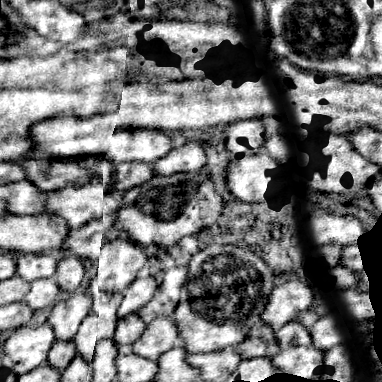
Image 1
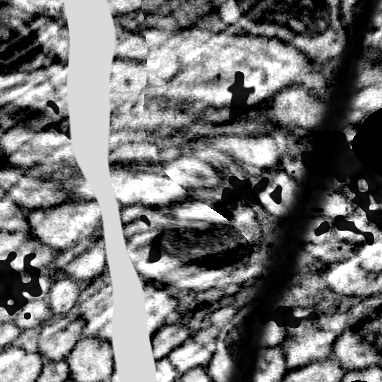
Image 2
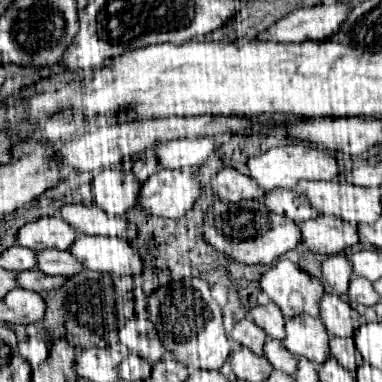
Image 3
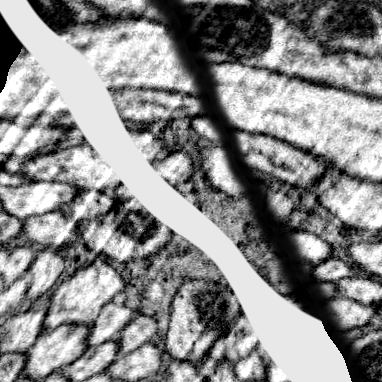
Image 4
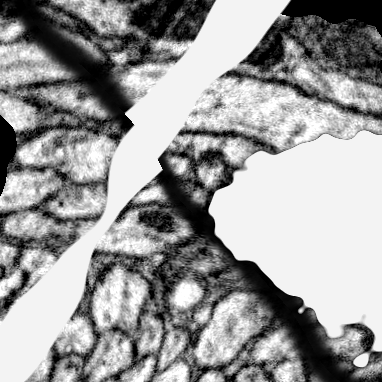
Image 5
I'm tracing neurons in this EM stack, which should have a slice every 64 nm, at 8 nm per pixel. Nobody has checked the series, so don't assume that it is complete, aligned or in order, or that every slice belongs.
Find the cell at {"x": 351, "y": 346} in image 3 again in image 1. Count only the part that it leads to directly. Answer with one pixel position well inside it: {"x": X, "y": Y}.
{"x": 62, "y": 354}

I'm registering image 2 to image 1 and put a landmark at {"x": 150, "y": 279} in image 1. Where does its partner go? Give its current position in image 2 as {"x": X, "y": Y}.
{"x": 187, "y": 322}

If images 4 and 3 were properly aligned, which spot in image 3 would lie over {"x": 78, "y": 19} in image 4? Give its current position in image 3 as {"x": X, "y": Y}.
{"x": 338, "y": 40}

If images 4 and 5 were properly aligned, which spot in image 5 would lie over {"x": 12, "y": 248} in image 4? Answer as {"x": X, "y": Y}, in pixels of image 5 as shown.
{"x": 4, "y": 242}

